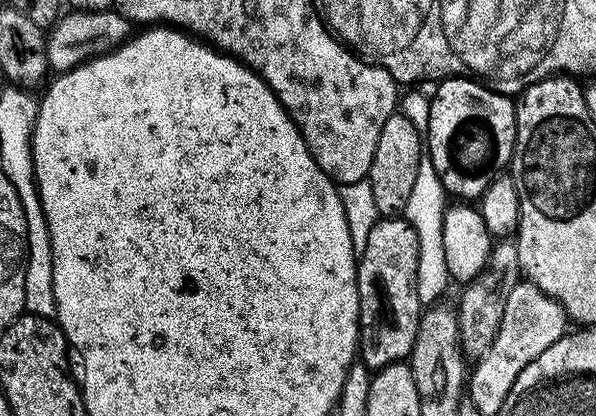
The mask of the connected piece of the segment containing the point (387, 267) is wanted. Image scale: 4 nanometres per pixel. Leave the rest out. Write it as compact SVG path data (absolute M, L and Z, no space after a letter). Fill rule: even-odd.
M400 216L380 218L366 239L366 248L356 265L360 303L359 361L369 370L379 370L407 361L418 334L422 305L416 293L419 236Z

